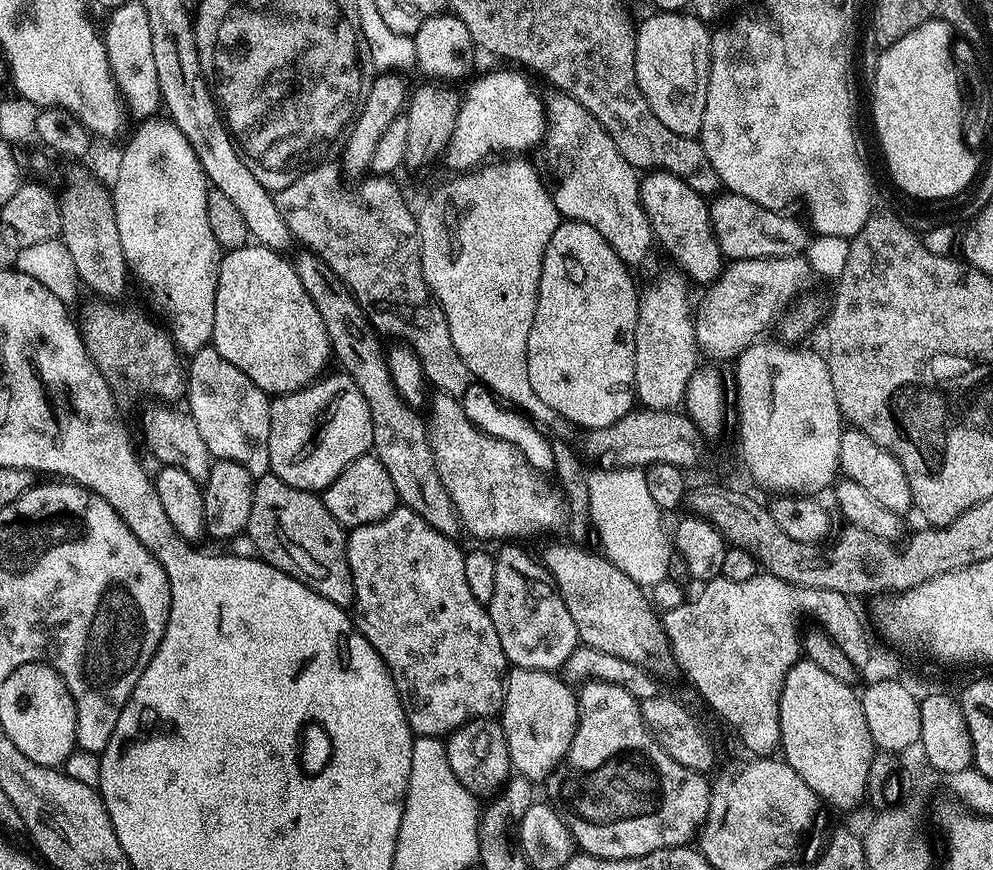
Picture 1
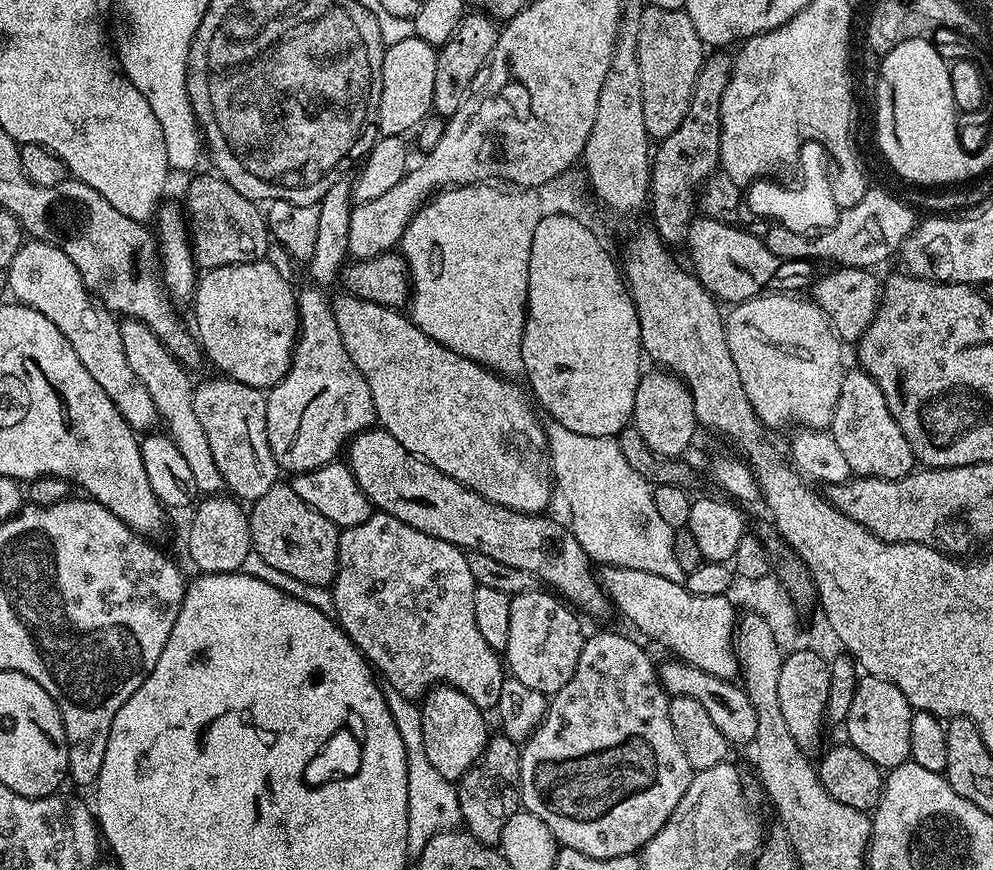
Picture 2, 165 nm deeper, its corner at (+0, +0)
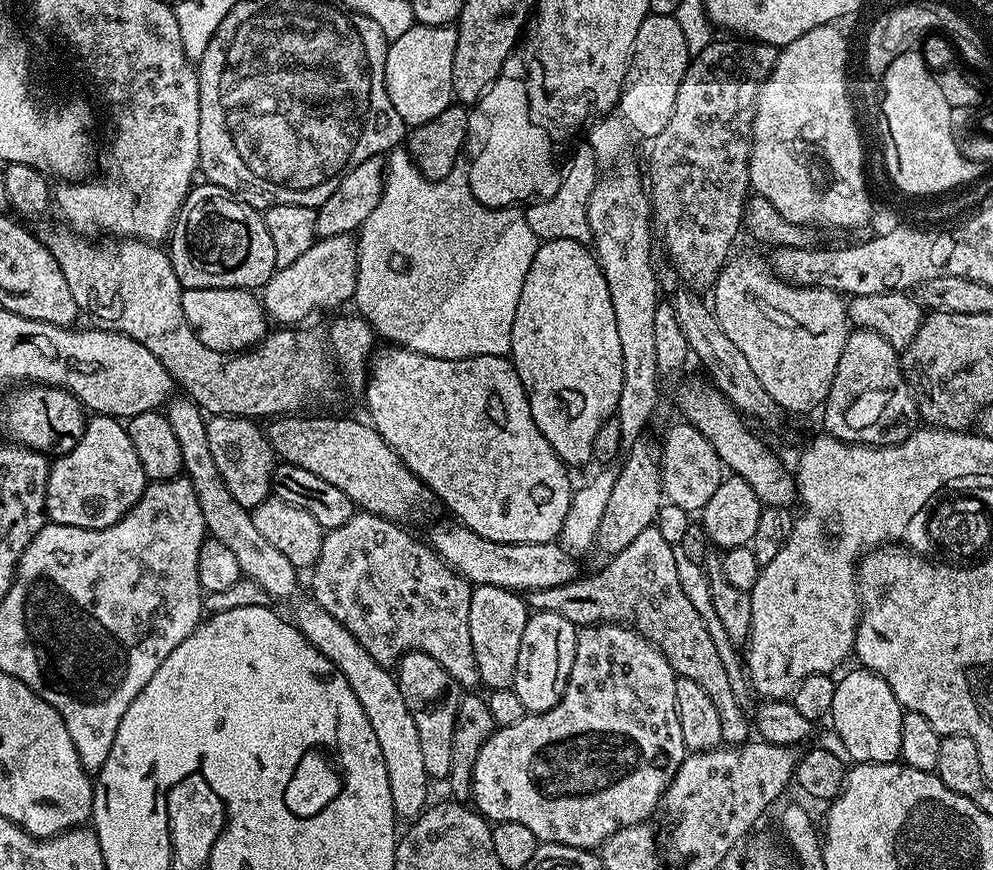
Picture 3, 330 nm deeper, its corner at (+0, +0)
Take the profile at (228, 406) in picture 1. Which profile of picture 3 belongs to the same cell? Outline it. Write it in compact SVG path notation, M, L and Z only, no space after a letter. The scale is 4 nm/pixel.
M212 416L206 430L206 438L210 438L210 454L218 465L218 474L222 474L222 482L226 482L226 487L230 494L234 494L236 501L249 510L269 499L272 469L278 463L265 429L256 424L259 423L247 416Z

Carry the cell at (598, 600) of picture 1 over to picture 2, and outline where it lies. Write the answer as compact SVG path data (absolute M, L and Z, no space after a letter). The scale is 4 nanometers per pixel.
M379 426L368 428L348 441L346 463L354 474L358 486L362 486L366 498L372 503L373 509L406 522L406 526L414 526L414 530L422 530L434 538L442 538L442 542L450 542L465 553L487 554L497 562L514 566L514 570L529 572L533 578L537 581L542 580L546 583L543 585L563 597L573 609L579 610L585 617L586 615L604 616L610 612L610 601L594 571L593 561L589 560L586 550L582 550L582 546L576 541L571 530L565 525L563 528L558 521L551 520L548 514L519 512L490 502L482 494L442 474L442 470L426 463L422 458L410 454L410 450L406 450L406 446L398 442L398 438L394 438Z

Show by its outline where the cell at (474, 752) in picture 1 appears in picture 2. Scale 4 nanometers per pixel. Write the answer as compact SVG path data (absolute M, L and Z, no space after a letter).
M437 684L428 689L419 701L422 720L423 745L427 759L442 778L458 782L478 762L488 744L490 729L484 721L485 713L466 694L449 684Z

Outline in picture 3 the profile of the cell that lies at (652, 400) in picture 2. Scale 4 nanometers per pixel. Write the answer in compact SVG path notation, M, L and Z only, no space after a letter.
M641 436L632 448L627 449L618 482L614 482L614 490L610 490L610 502L606 502L606 511L602 513L602 522L598 522L595 547L601 548L605 557L617 556L622 550L626 550L626 546L630 546L630 542L634 542L634 538L638 538L638 534L642 534L642 530L653 527L660 506L665 503L664 483L660 473L662 448L650 436Z

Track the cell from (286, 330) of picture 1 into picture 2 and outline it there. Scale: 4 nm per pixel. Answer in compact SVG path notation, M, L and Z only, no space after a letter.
M265 258L235 264L234 266L218 266L209 268L197 279L196 295L196 328L195 335L203 355L230 380L237 380L246 386L254 386L261 390L273 388L282 379L292 365L292 352L296 349L300 319L296 298L297 289Z

